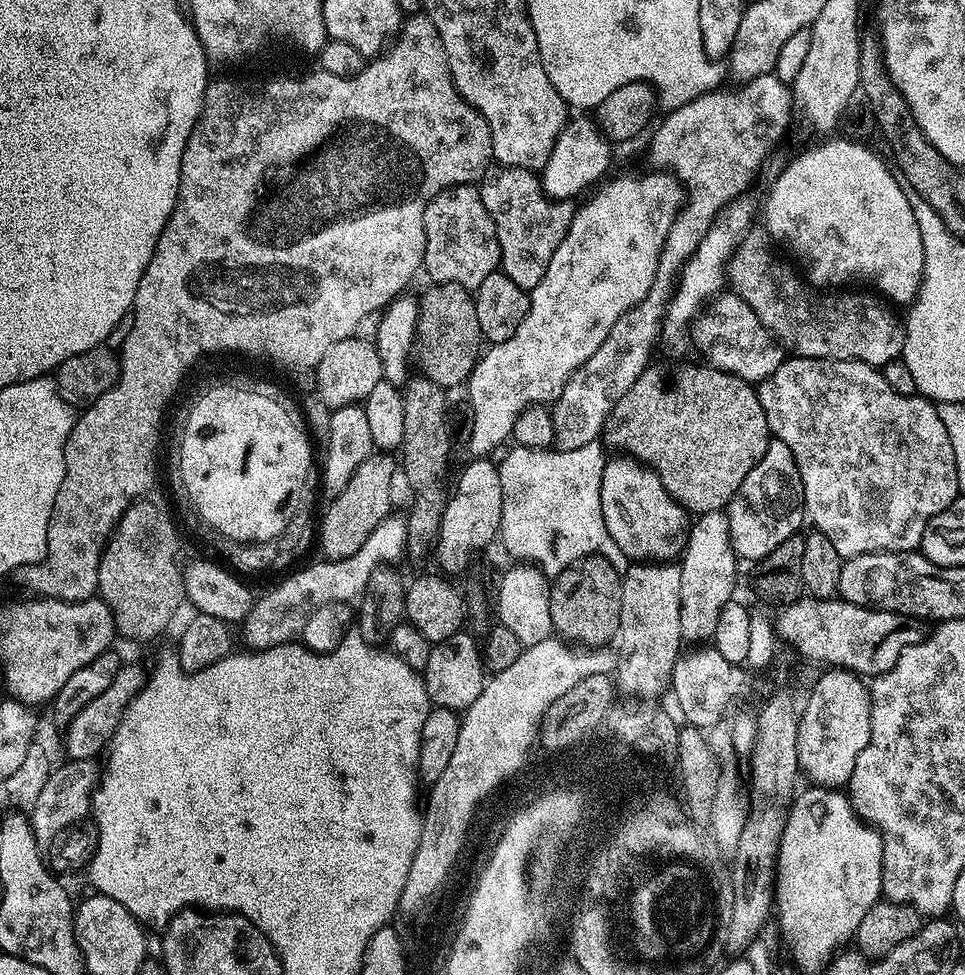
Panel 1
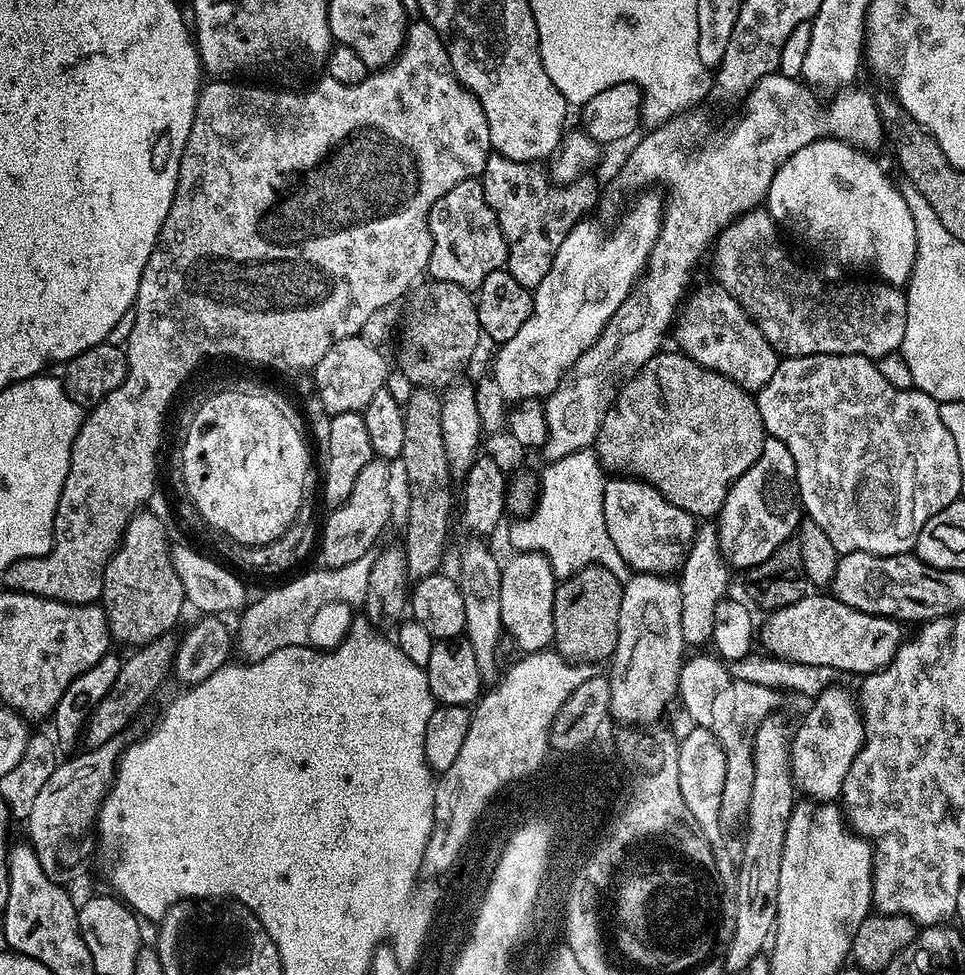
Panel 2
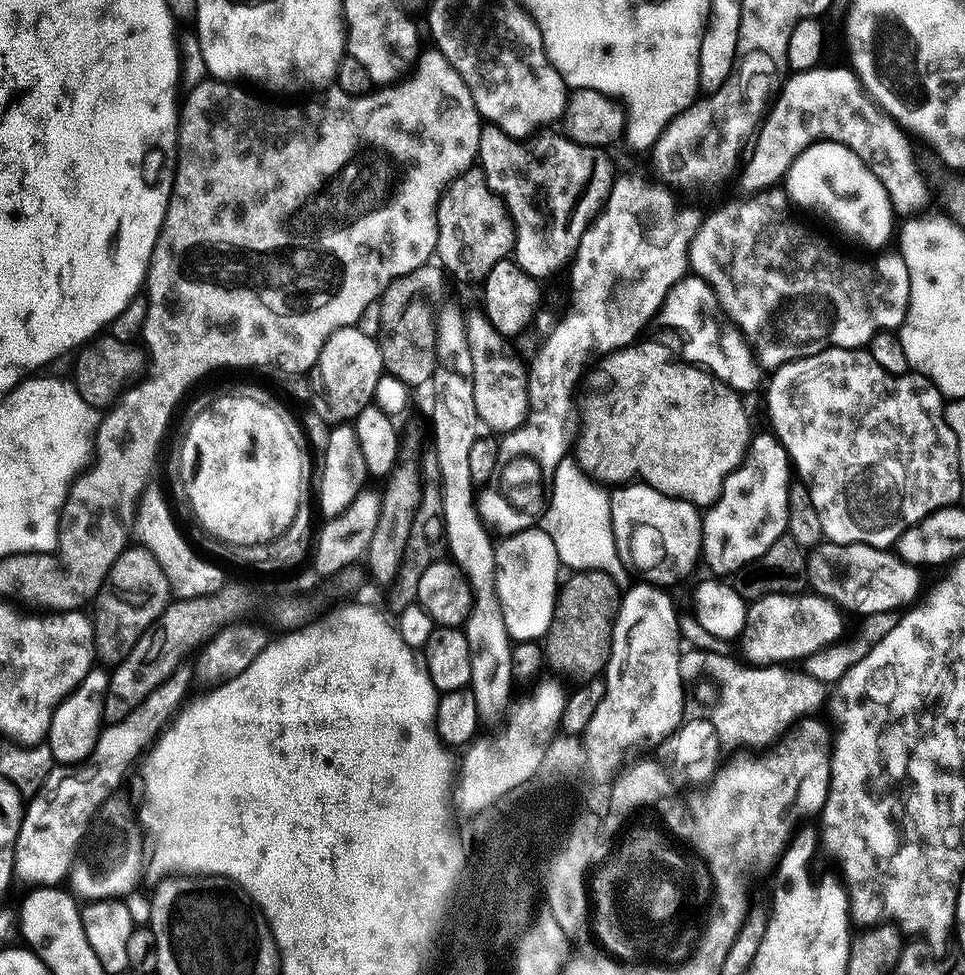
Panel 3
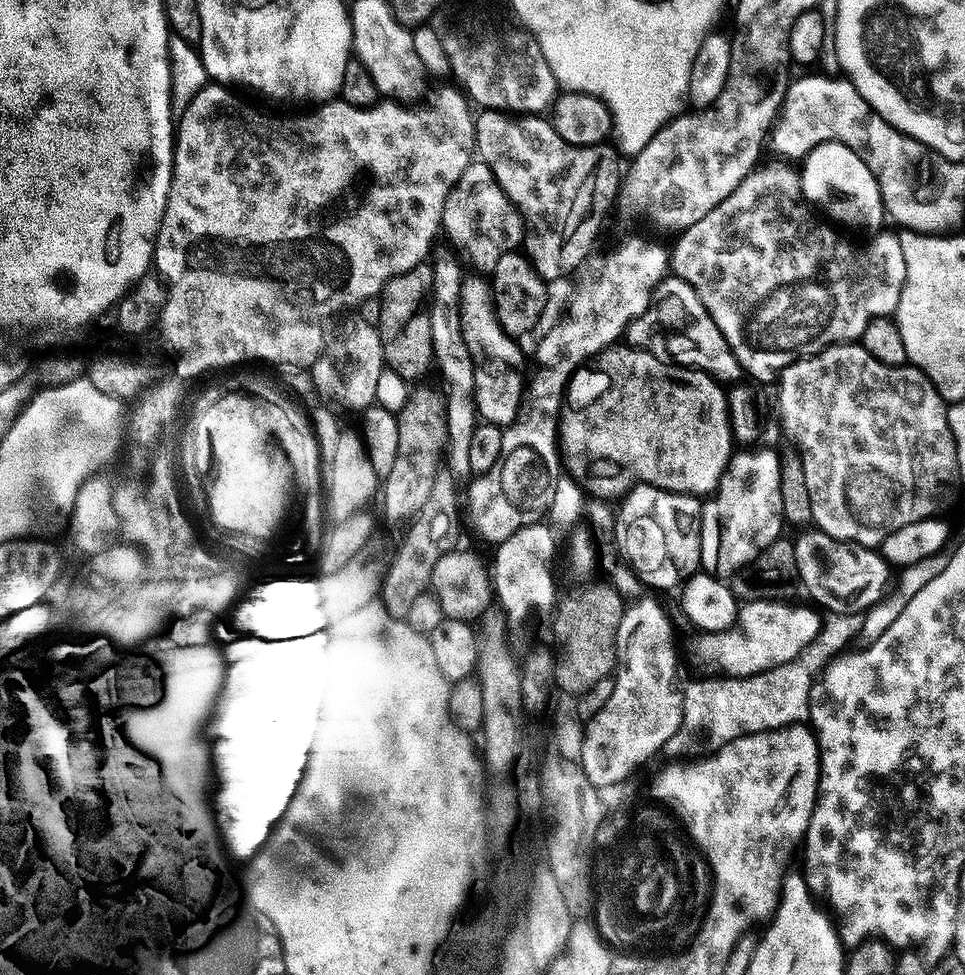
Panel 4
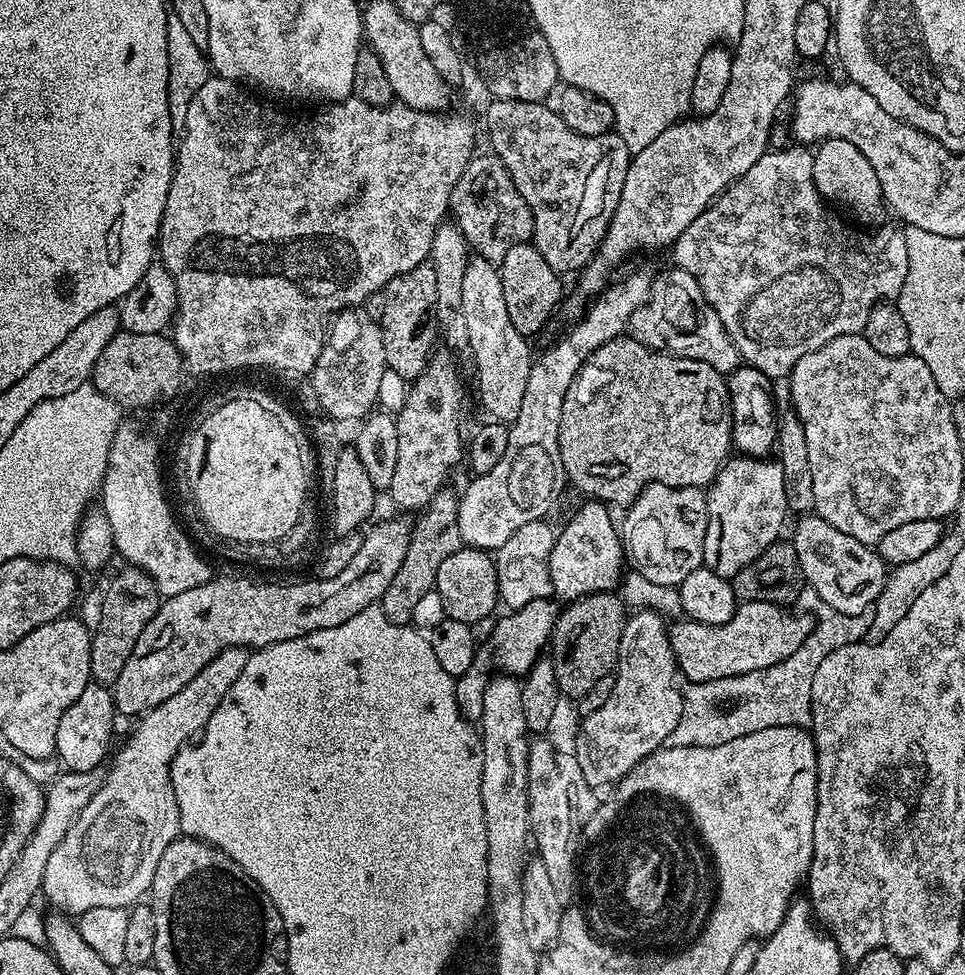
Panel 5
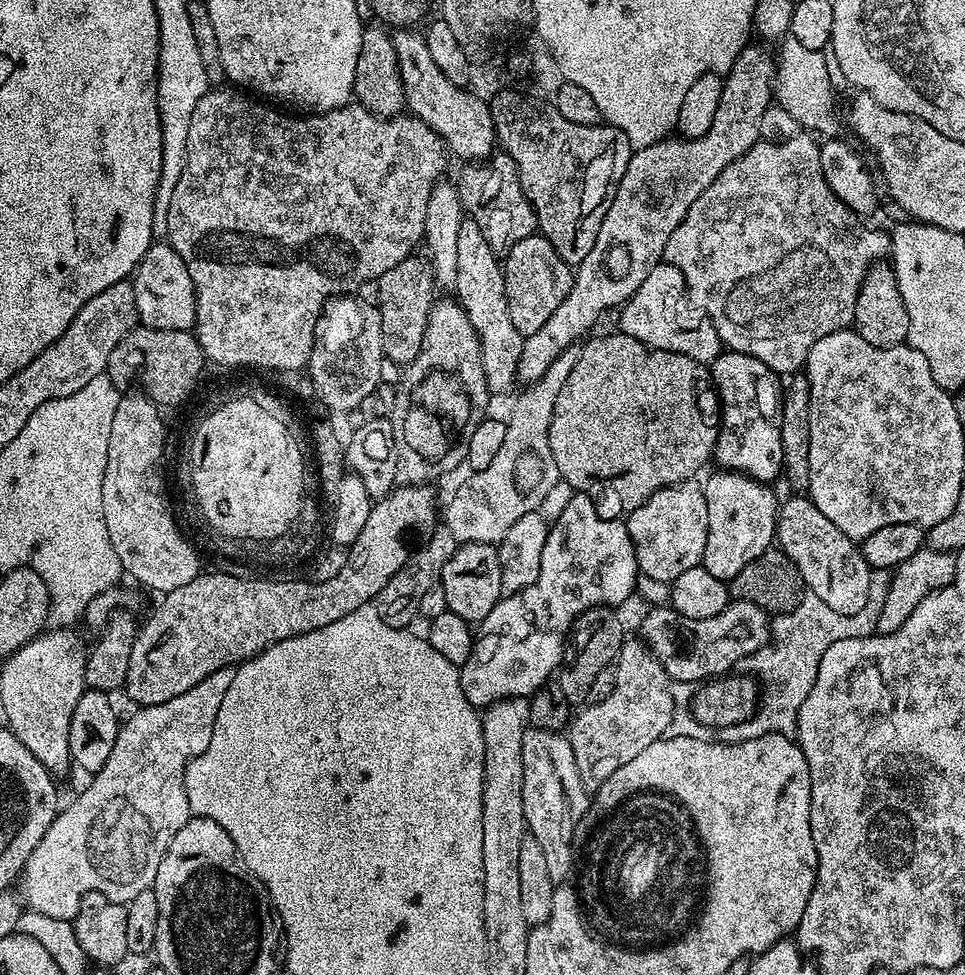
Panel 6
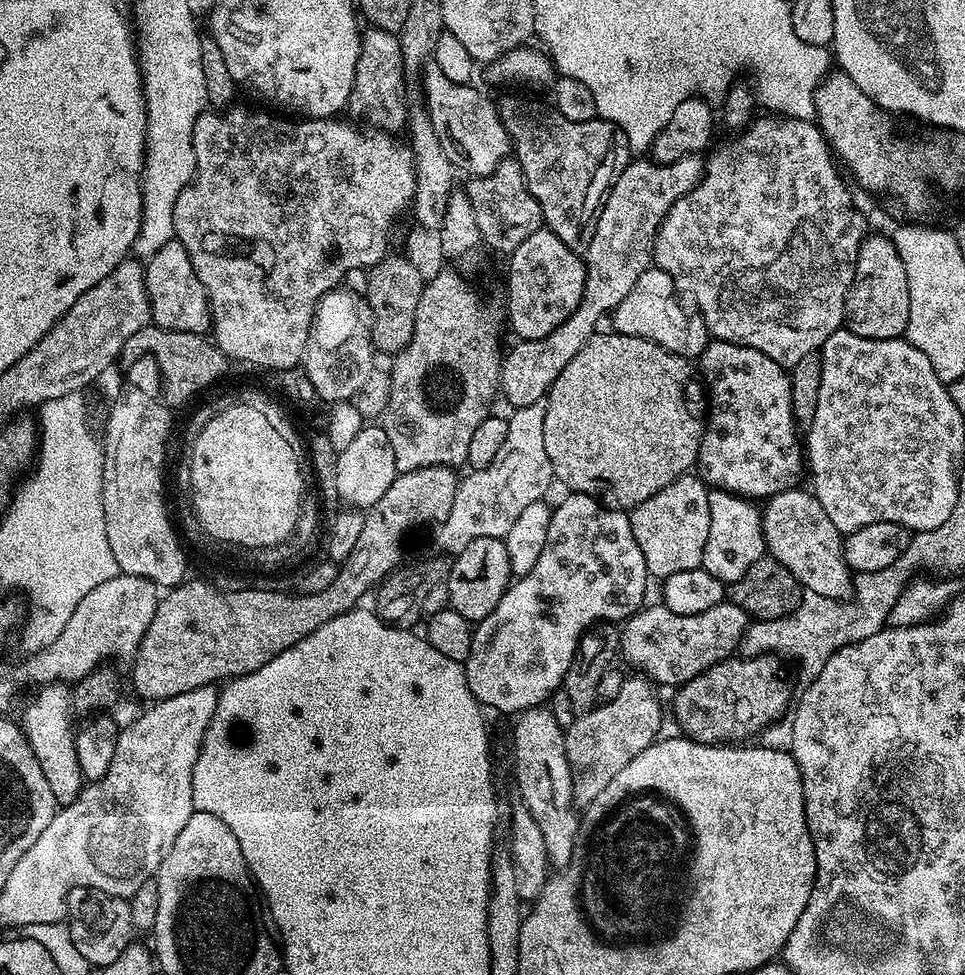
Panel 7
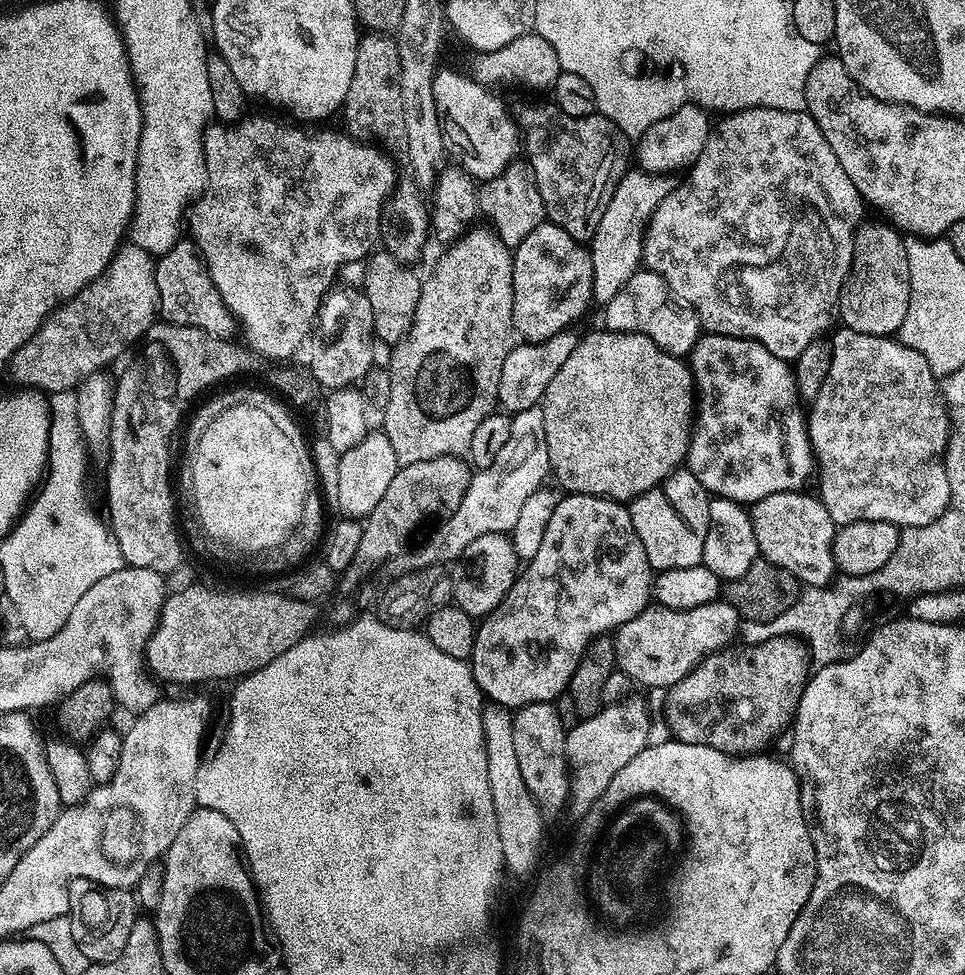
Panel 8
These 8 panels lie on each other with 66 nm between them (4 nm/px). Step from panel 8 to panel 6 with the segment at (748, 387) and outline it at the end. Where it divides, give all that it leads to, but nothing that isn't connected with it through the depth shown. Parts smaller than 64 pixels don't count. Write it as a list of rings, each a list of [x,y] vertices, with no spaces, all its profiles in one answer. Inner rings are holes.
[[[721,351],[719,358],[710,365],[712,382],[716,385],[716,395],[720,397],[720,433],[716,439],[714,460],[721,469],[739,472],[755,480],[772,482],[784,471],[784,454],[782,450],[782,384],[781,377],[766,362],[758,362],[750,354]]]

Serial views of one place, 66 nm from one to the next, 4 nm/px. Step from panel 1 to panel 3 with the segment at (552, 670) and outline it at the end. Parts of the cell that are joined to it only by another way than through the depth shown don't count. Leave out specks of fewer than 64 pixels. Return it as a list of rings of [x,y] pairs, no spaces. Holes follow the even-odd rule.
[[[540,680],[521,700],[513,699],[507,705],[508,717],[505,718],[504,725],[497,732],[492,732],[489,736],[477,735],[463,749],[463,752],[465,751],[464,761],[461,764],[459,761],[458,764],[458,776],[462,780],[459,785],[459,804],[463,809],[480,808],[480,805],[488,804],[488,801],[492,800],[492,797],[497,796],[497,794],[506,795],[505,788],[511,788],[512,784],[516,784],[517,781],[527,785],[533,779],[535,770],[538,769],[538,764],[542,761],[542,756],[546,753],[547,747],[558,735],[560,719],[568,698],[569,693],[564,692],[563,686],[558,681]]]

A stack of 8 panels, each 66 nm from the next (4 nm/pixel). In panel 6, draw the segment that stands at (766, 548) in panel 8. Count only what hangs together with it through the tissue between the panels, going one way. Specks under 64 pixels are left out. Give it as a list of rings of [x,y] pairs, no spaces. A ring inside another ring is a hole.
[[[796,494],[779,505],[776,514],[775,543],[781,552],[787,554],[790,562],[798,566],[805,589],[818,594],[831,609],[846,616],[857,616],[869,607],[871,576],[874,571],[858,547],[814,502],[804,494]],[[862,611],[862,612],[861,612]]]

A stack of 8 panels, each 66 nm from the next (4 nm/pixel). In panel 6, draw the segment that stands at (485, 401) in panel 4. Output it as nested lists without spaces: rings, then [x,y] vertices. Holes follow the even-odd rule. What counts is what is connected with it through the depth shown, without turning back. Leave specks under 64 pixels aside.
[[[466,218],[462,222],[462,228],[458,230],[458,242],[454,246],[454,254],[458,258],[454,296],[463,306],[464,313],[470,318],[470,324],[474,326],[480,339],[482,370],[486,374],[488,391],[492,394],[508,392],[518,384],[516,371],[525,337],[510,318],[510,306],[506,302],[506,282],[501,261],[486,242],[478,222],[471,218]]]

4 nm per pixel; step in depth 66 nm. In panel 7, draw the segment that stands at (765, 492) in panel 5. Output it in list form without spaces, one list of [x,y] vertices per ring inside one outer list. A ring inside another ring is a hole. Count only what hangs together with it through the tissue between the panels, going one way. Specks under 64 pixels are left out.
[[[712,490],[708,493],[710,502],[710,534],[706,538],[706,550],[702,554],[702,567],[723,584],[738,582],[758,558],[766,555],[764,535],[760,529],[762,515],[759,507],[755,508],[751,499],[737,496],[734,492]]]

